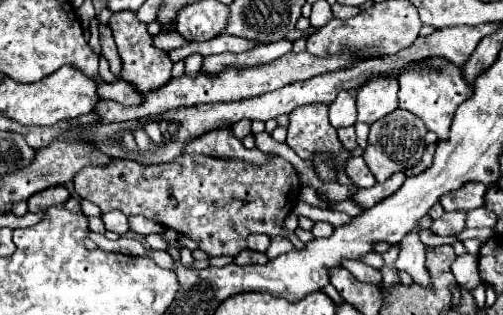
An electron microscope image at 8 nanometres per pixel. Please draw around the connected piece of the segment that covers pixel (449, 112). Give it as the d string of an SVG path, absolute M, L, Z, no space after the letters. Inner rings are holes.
M431 58L425 62L427 66L403 72L399 80L399 108L413 112L419 116L429 132L435 132L439 140L445 140L449 134L449 126L455 114L455 108L471 96L471 86L461 78L461 68L447 62L447 60L437 60ZM429 66L437 66L437 70L431 70Z

